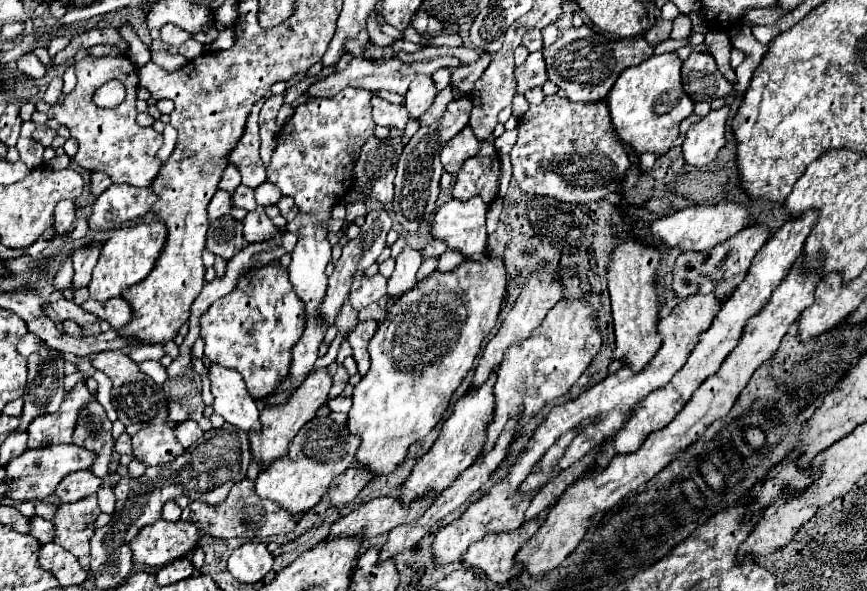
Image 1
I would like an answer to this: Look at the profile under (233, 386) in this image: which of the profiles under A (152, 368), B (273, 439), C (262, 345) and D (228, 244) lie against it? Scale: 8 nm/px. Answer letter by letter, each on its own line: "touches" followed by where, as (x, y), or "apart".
A: apart
B: touches (259, 421)
C: touches (241, 377)
D: apart

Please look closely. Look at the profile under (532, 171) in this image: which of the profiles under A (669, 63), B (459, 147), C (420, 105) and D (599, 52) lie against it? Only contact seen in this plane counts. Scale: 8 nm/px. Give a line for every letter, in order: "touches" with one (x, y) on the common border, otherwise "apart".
A: touches (613, 124)
B: apart
C: apart
D: touches (580, 101)

